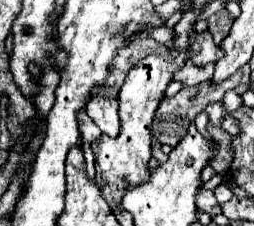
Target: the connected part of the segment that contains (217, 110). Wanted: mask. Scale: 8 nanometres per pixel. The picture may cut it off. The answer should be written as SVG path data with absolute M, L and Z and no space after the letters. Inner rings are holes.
M214 102L214 104L210 104L210 106L206 108L206 112L208 112L209 123L212 126L220 126L220 122L222 122L224 114L228 114L228 112L222 108L222 104L220 104L220 102Z

